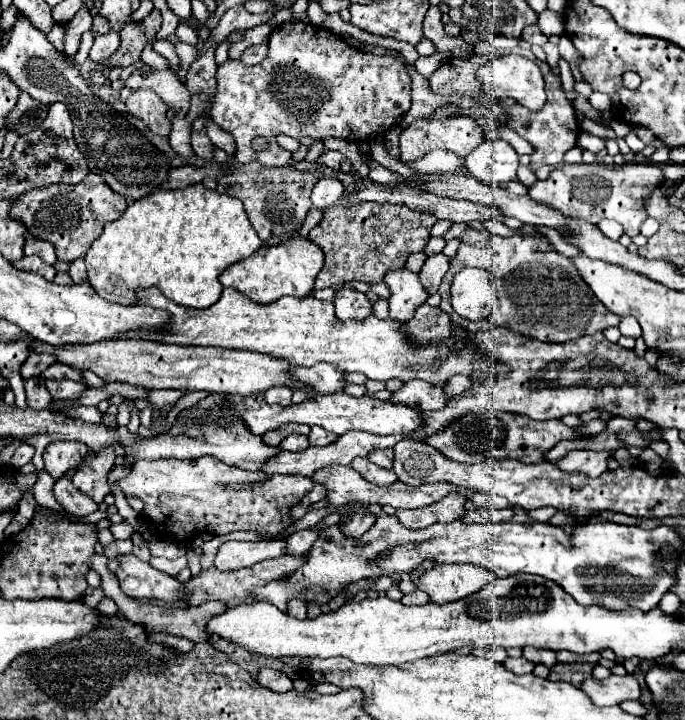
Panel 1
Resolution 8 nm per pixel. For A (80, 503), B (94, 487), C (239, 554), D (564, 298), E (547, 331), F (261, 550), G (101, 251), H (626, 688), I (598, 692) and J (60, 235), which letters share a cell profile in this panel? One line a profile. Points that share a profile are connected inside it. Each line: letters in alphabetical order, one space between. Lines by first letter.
A
B
C F
D E
G
H I
J

